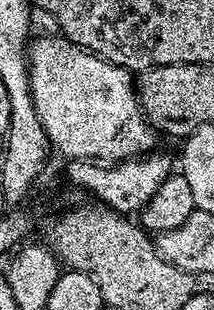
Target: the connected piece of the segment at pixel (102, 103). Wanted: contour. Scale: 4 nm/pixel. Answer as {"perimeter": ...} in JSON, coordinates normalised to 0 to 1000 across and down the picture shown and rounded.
{"perimeter":[[[280,110],[159,123],[131,142],[136,271],[164,358],[201,390],[234,465],[308,500],[322,519],[467,519],[491,532],[565,526],[584,513],[636,513],[710,490],[724,413],[659,345],[645,284],[631,277],[626,232],[537,210],[481,184],[336,139]]]}

